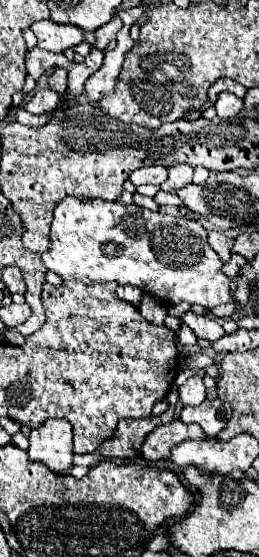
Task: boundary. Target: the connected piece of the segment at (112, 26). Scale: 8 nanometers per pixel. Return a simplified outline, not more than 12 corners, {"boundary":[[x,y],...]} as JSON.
{"boundary":[[121,18],[95,30],[95,48],[105,50],[123,26]]}

